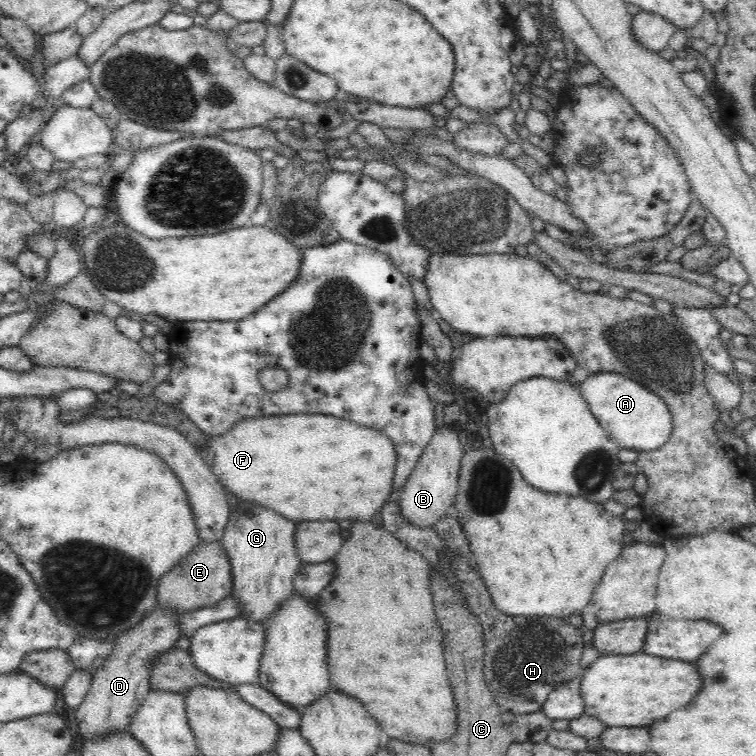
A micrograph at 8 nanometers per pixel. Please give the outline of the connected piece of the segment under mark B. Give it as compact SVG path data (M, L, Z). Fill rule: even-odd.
M445 425L432 435L430 442L424 447L418 464L412 474L398 492L396 503L400 505L400 518L406 519L406 528L416 525L422 529L434 529L435 524L454 506L455 496L458 492L459 472L463 440L460 439L460 430L456 426Z

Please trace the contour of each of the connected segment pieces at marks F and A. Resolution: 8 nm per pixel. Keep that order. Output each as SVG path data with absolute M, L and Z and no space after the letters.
M301 414L301 415L278 415L278 416L258 416L256 418L243 418L241 422L235 423L226 432L222 432L220 436L211 436L206 434L202 445L194 445L196 451L200 453L202 461L211 468L214 477L218 479L218 483L222 488L226 488L226 492L236 497L238 502L256 503L268 508L286 519L290 519L295 523L300 521L317 521L317 520L335 520L351 519L362 522L370 521L374 514L380 513L382 504L388 500L392 493L392 478L394 478L394 464L396 464L396 451L394 451L394 443L388 439L384 433L376 431L372 428L364 428L349 422L335 418L335 416L321 414Z
M592 372L578 389L597 418L599 426L623 449L648 452L664 446L672 434L672 413L668 405L648 387L617 372Z

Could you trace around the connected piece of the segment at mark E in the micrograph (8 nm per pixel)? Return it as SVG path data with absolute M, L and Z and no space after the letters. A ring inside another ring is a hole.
M221 541L197 544L180 562L172 567L158 582L157 606L168 611L191 611L215 605L232 592L230 561Z

